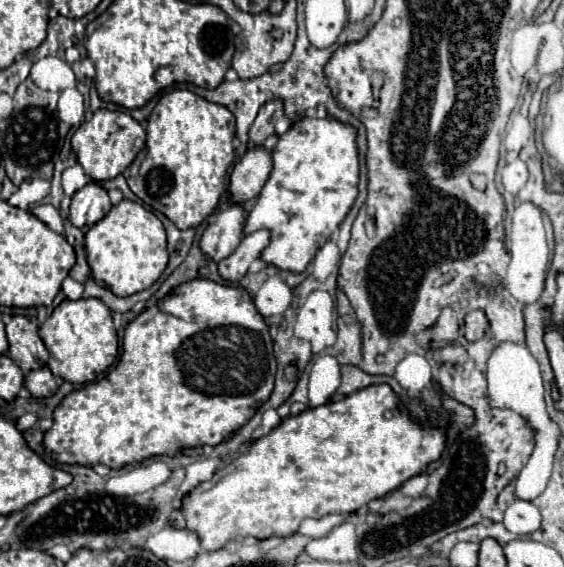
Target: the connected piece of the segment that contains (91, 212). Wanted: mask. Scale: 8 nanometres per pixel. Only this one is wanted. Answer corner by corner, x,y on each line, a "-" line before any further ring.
88,182
82,190
72,196
70,204
70,222
78,228
92,226
102,220
112,208
108,192
98,182

